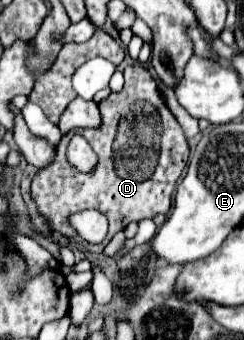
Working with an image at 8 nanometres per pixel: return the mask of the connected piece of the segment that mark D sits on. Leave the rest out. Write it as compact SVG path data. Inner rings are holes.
M127 67L123 91L113 93L109 99L101 101L99 109L103 115L103 125L99 129L73 129L71 133L63 135L57 147L55 161L47 169L37 171L31 181L31 197L37 205L37 211L43 215L47 227L63 235L65 239L75 239L75 231L67 223L69 213L97 209L107 215L107 239L101 245L83 245L91 253L103 253L107 241L111 241L111 237L117 231L123 231L131 221L141 221L145 217L155 217L157 213L167 213L171 207L173 191L177 187L177 179L189 159L189 143L183 135L183 129L173 113L167 109L165 101L159 95L155 79L145 67L141 67L141 73L135 67ZM111 125L119 125L119 133L117 127L113 127L113 139ZM73 135L83 135L99 157L99 163L91 173L81 173L67 161L67 145Z

